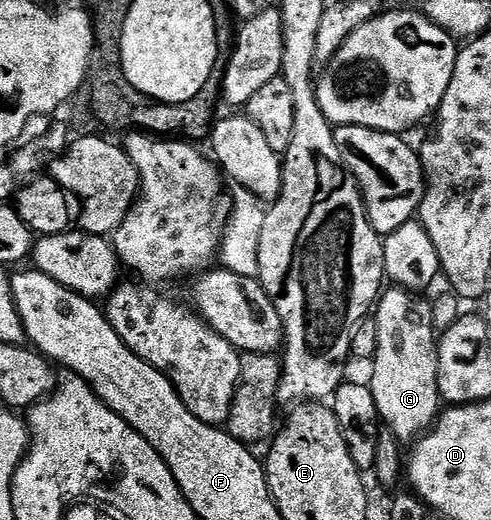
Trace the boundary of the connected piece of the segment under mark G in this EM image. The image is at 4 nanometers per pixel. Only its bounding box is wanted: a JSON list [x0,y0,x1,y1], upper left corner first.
[367,288,443,444]

